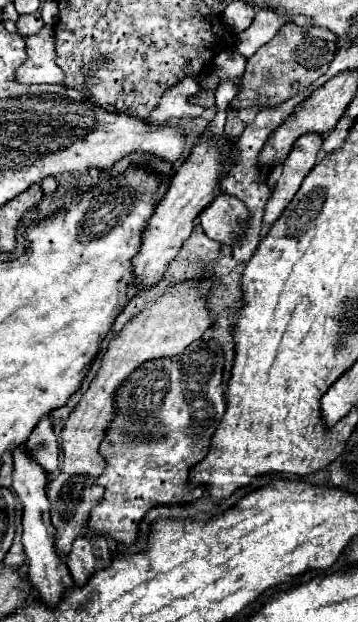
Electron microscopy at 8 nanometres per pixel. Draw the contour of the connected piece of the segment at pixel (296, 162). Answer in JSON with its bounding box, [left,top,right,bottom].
[264,134,322,226]

